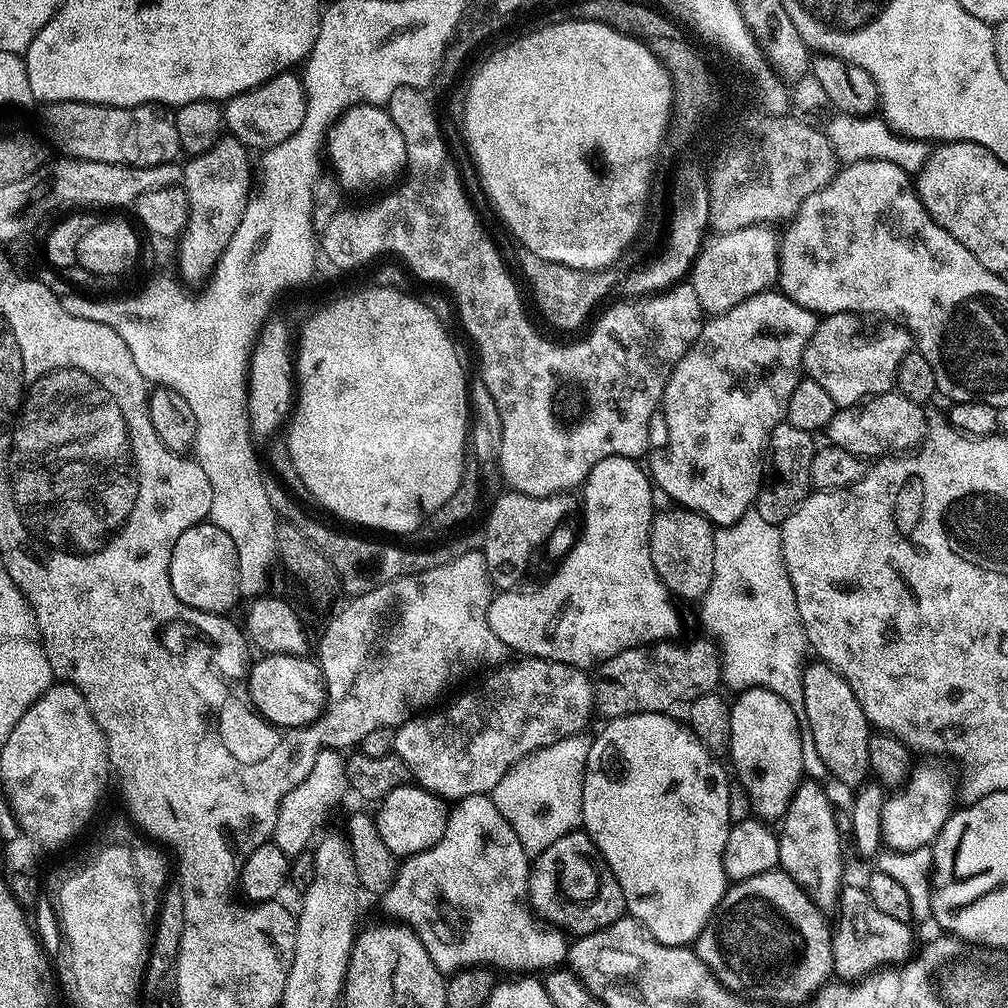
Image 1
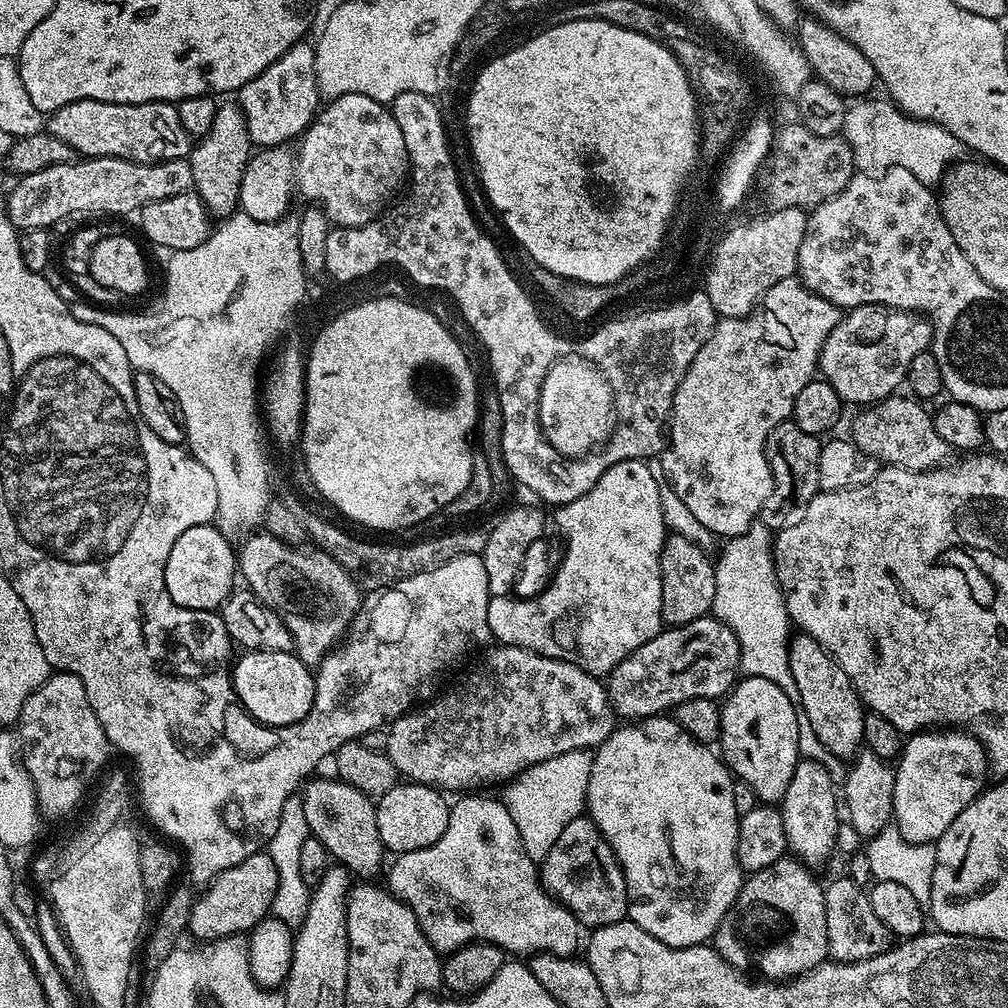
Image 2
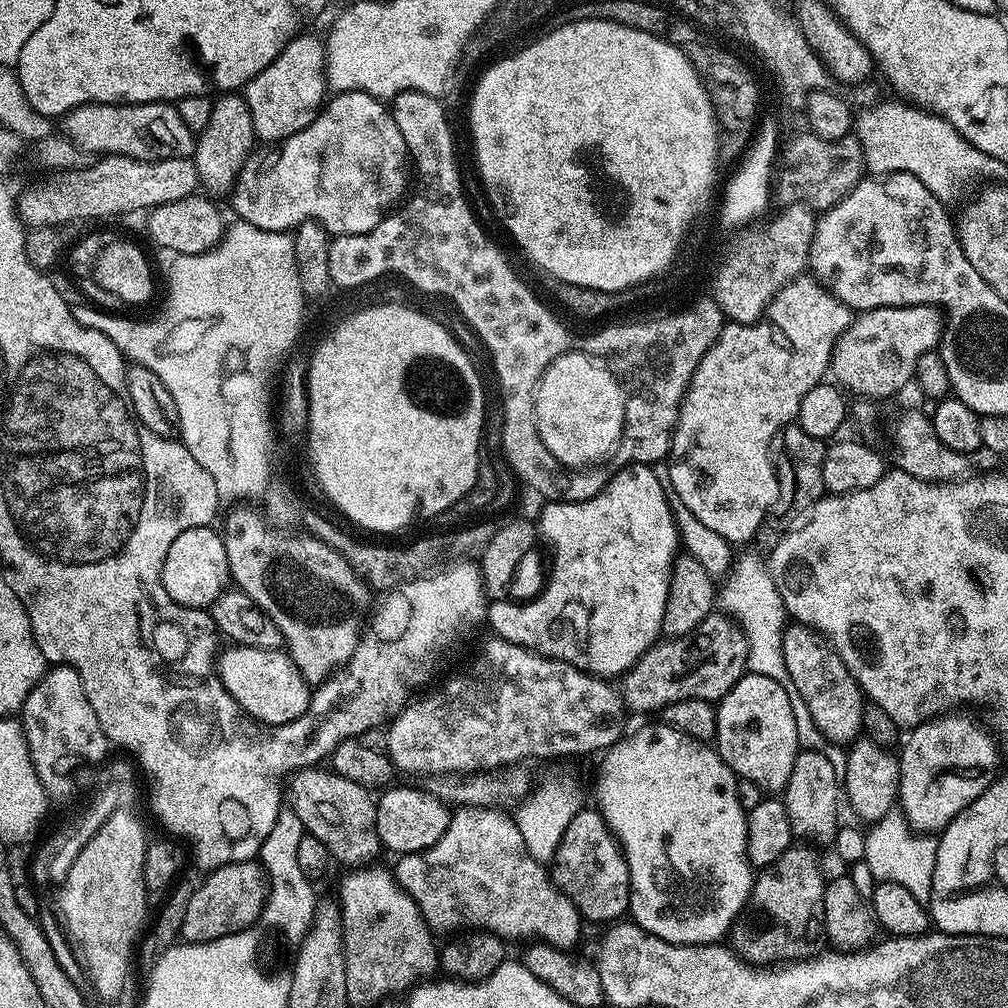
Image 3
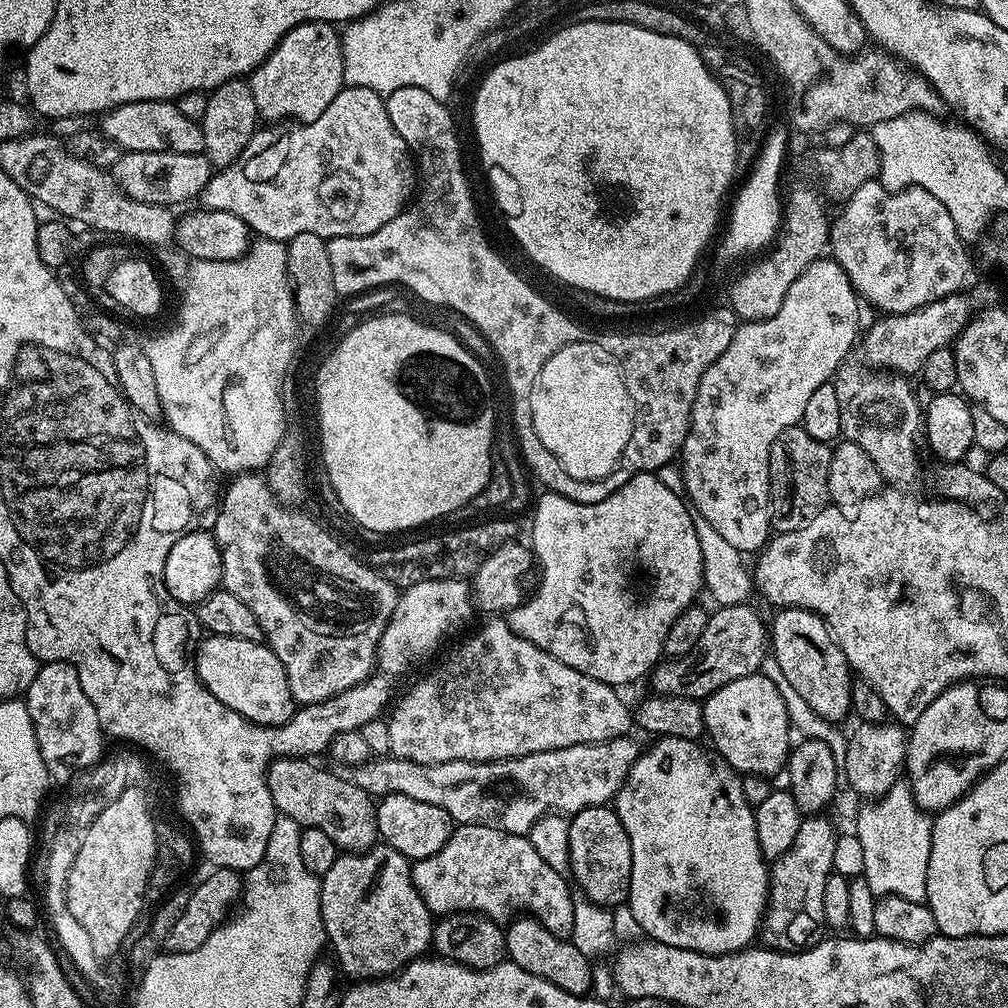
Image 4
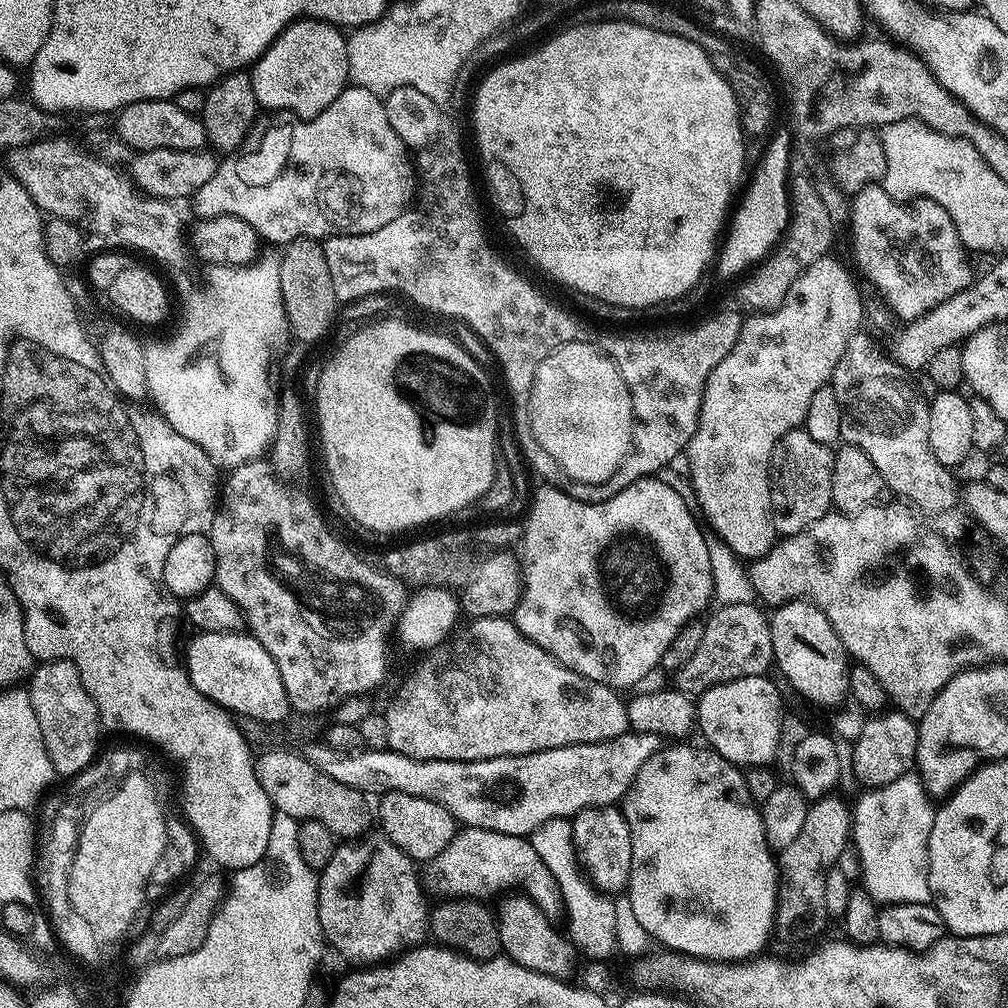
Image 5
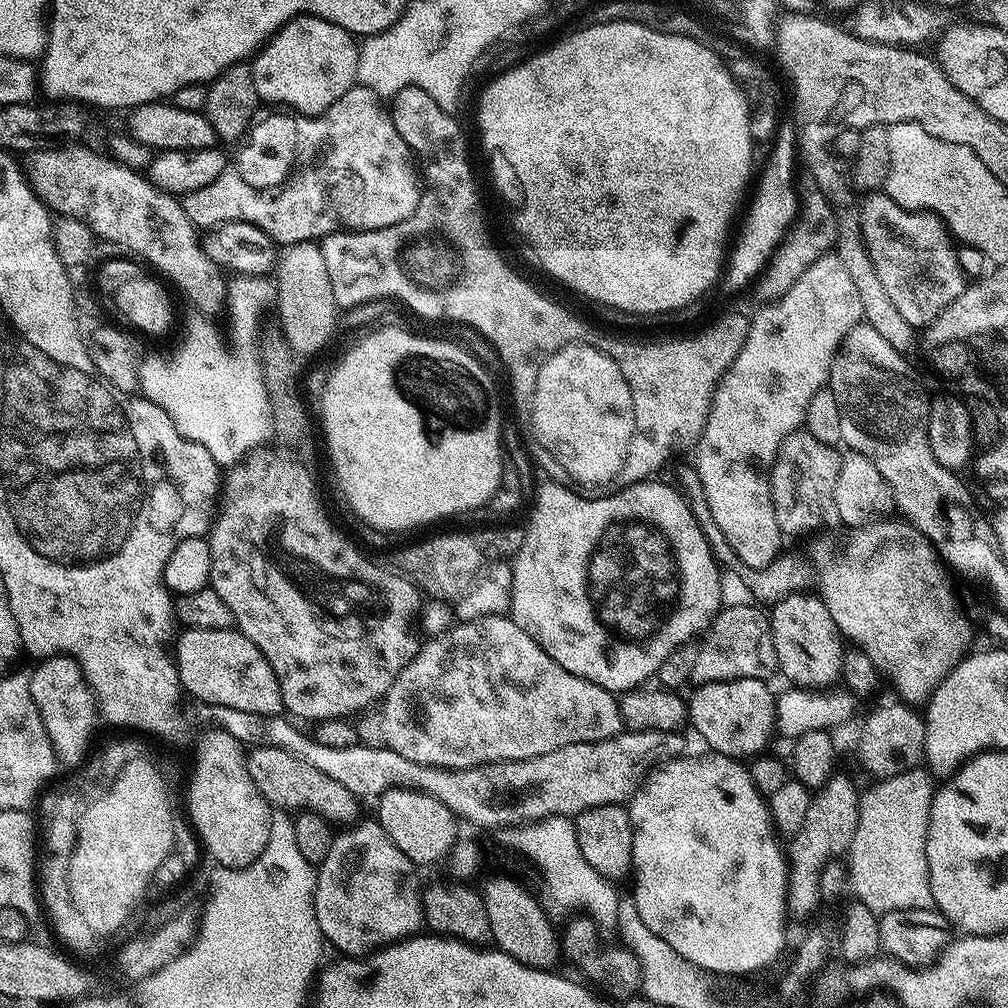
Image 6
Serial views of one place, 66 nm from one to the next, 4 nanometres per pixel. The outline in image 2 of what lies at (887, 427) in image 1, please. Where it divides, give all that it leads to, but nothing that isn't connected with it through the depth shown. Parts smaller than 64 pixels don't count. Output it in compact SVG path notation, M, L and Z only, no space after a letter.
M893 394L877 404L861 407L857 411L860 413L852 420L852 433L850 433L852 443L856 444L858 450L862 450L868 456L873 456L884 466L905 468L911 472L929 472L931 468L941 467L949 459L947 456L950 455L950 449L946 442L942 442L942 438L938 438L938 430L934 430L933 413L927 412L924 409L927 407L911 395L900 395Z

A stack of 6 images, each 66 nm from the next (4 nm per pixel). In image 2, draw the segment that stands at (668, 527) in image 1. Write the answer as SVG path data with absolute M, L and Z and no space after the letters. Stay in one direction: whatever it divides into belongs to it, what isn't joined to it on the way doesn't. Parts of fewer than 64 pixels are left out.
M671 533L665 539L658 567L662 574L660 618L667 627L680 627L711 611L715 596L715 567L708 557L705 551L678 533Z

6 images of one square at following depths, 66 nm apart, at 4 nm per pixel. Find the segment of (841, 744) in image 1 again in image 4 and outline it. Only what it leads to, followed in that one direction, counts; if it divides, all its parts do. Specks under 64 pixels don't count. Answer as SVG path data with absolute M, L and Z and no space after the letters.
M780 608L770 622L770 652L790 686L804 698L814 714L836 722L852 712L854 673L828 630L827 622L805 608Z

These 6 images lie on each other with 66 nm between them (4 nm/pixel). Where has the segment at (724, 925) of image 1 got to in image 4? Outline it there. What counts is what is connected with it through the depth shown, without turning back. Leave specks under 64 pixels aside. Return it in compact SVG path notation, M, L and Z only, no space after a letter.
M824 814L805 815L798 826L798 835L794 837L794 846L771 861L768 906L764 909L758 936L775 951L798 952L821 939L820 928L825 927L822 890L826 890L826 878L834 872L832 859L838 835L838 829L826 817Z

